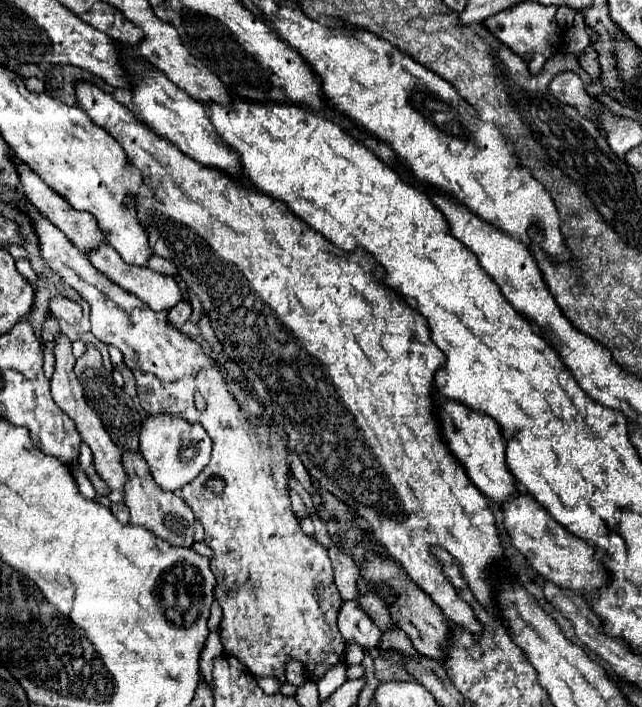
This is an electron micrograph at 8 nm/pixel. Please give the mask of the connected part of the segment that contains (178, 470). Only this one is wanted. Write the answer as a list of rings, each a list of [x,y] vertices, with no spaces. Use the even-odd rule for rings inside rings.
[[[149,415],[141,423],[139,435],[141,455],[147,459],[153,479],[161,489],[179,491],[183,485],[191,483],[209,463],[211,459],[211,439],[205,429],[197,423],[189,423],[179,415]]]

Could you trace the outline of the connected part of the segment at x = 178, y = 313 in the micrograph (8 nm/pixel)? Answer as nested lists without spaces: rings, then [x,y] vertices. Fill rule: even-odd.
[[[181,299],[173,309],[169,309],[169,323],[177,329],[183,327],[183,323],[191,317],[191,303],[187,299]]]

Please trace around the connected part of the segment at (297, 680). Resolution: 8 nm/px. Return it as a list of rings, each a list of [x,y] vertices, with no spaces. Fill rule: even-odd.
[[[289,661],[287,663],[287,683],[295,685],[295,687],[301,687],[305,681],[307,681],[305,667],[299,661]]]

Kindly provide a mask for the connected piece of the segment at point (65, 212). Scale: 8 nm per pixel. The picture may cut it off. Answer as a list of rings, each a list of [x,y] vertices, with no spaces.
[[[13,153],[13,165],[17,165],[17,173],[19,173],[19,181],[21,181],[21,191],[25,193],[25,197],[57,227],[61,229],[69,241],[73,241],[73,245],[77,245],[83,253],[89,253],[89,249],[95,249],[95,245],[105,243],[105,239],[101,237],[101,233],[97,233],[97,221],[93,221],[93,217],[89,217],[89,213],[77,213],[75,209],[69,209],[69,203],[63,201],[63,197],[59,197],[59,193],[53,193],[53,189],[49,189],[41,177],[37,177],[37,173],[33,173],[21,159],[17,159]]]

